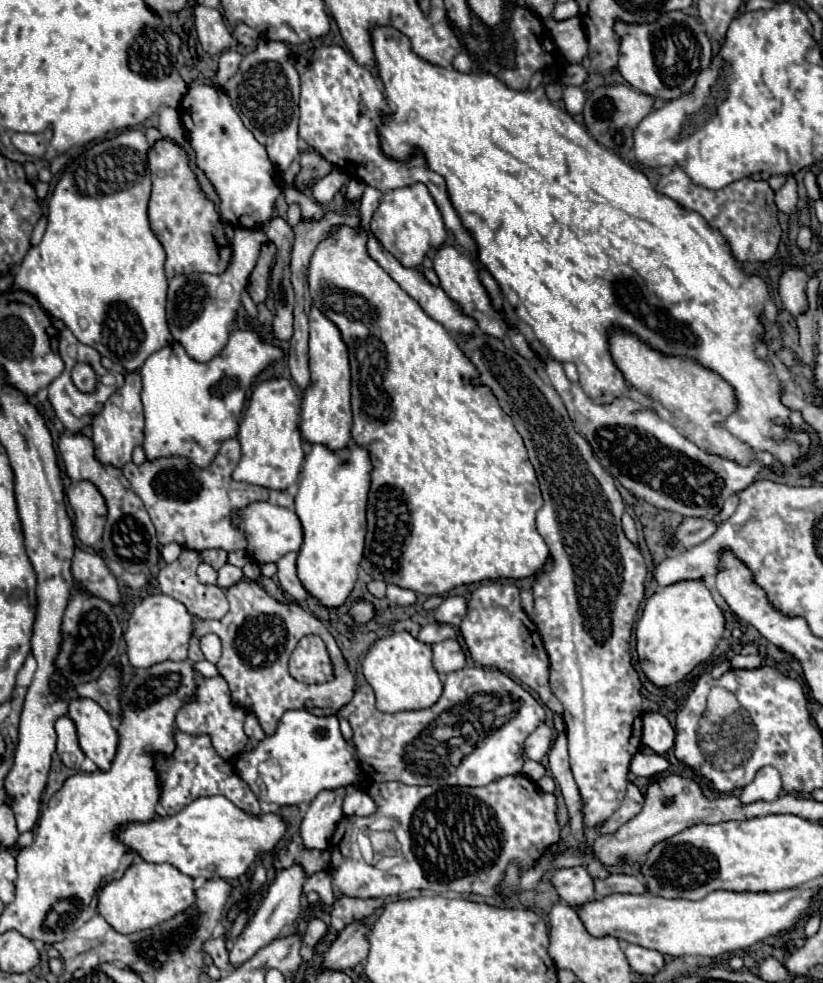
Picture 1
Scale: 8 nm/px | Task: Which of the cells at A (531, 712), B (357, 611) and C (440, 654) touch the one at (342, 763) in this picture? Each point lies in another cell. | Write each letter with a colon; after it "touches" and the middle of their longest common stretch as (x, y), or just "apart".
A: touches (358, 762)
B: apart
C: apart

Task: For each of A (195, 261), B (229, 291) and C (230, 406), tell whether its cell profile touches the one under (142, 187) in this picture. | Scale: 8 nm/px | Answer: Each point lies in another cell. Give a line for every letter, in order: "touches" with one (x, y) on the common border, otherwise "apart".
A: touches (162, 247)
B: touches (165, 312)
C: touches (153, 353)

